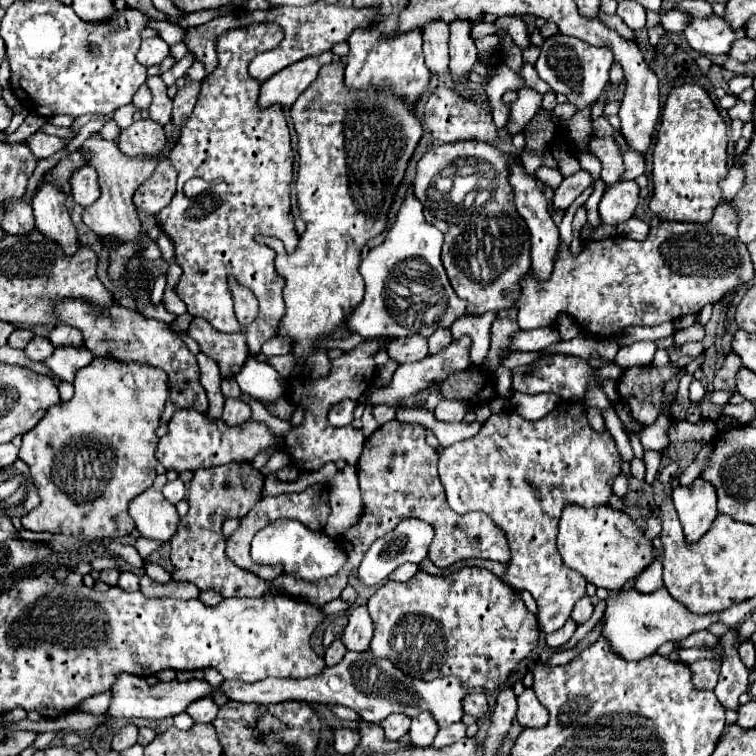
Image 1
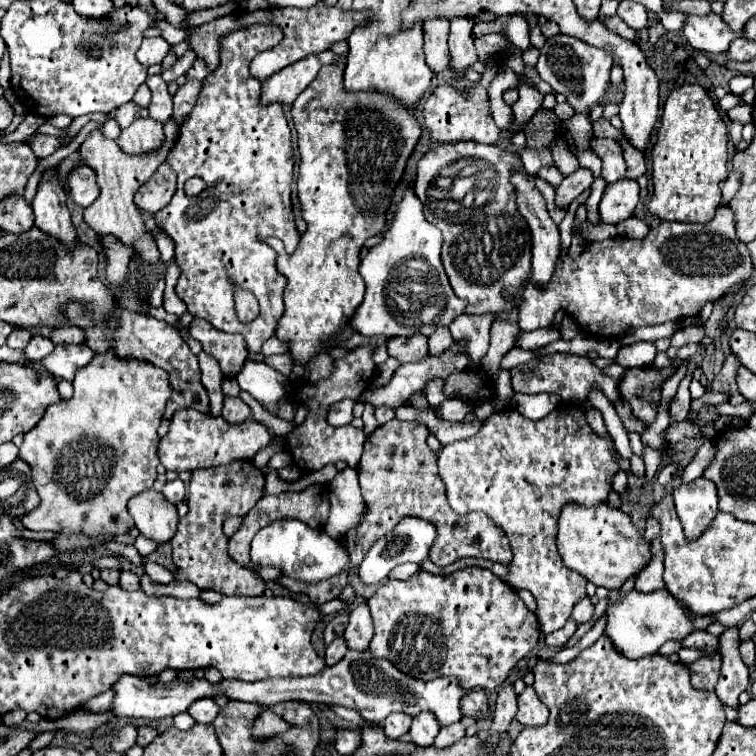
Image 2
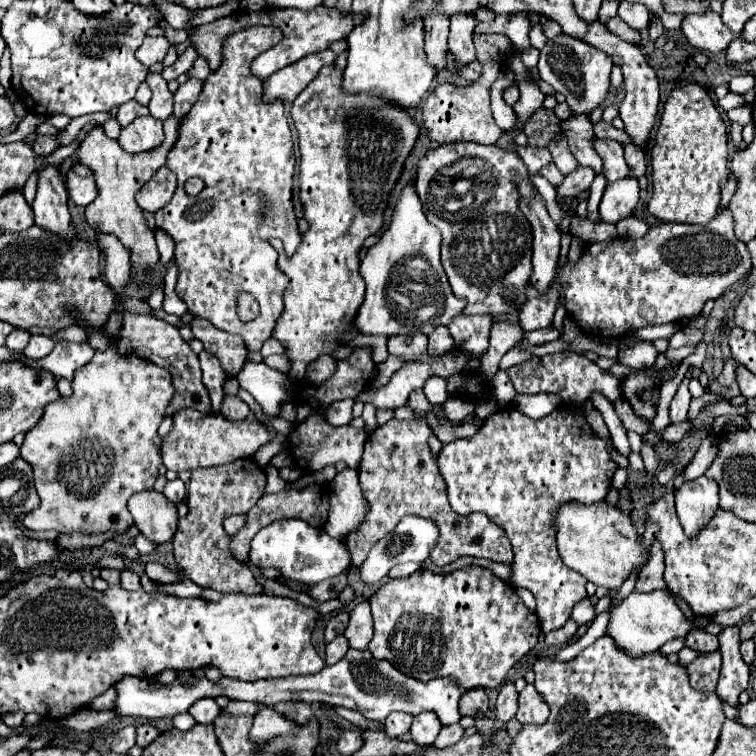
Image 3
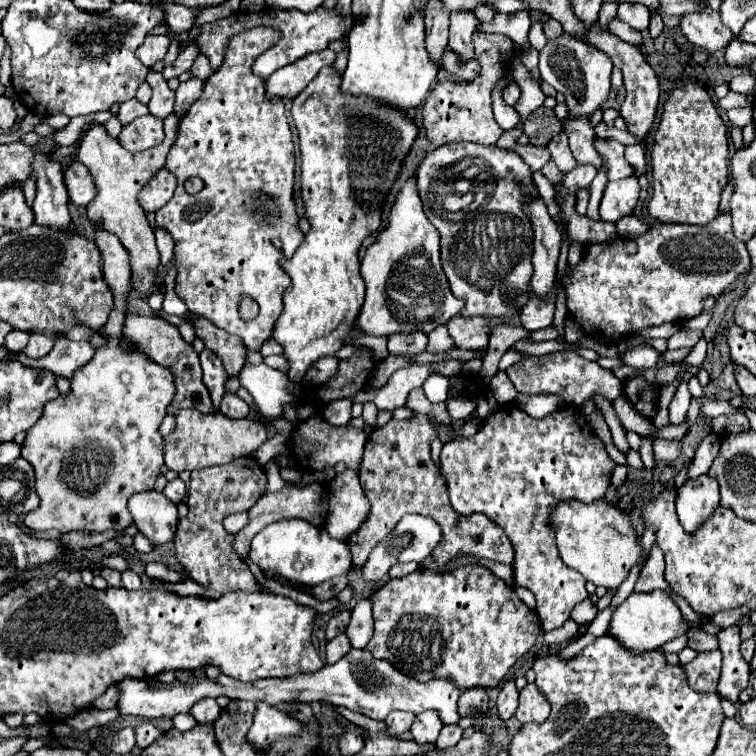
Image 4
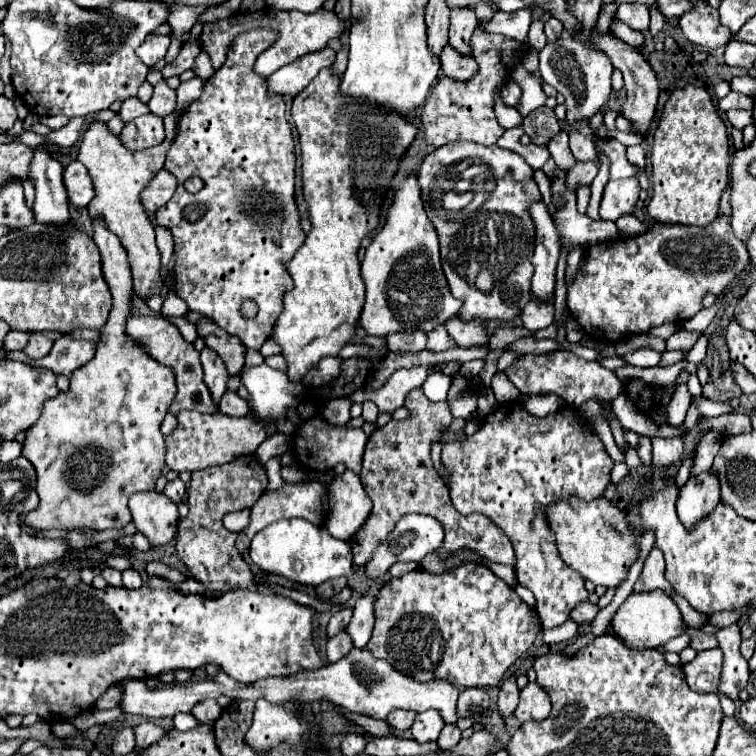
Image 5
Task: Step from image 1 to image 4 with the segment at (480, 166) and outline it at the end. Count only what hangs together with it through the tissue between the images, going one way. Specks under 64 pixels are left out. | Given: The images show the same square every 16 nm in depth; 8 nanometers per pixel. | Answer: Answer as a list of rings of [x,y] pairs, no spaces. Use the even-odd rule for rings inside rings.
[[[476,142],[444,144],[444,146],[428,152],[418,166],[416,184],[418,184],[420,200],[424,202],[424,212],[426,212],[428,220],[440,230],[440,236],[442,236],[442,266],[444,266],[444,272],[448,276],[452,294],[466,302],[462,316],[510,318],[512,314],[520,312],[524,302],[528,302],[526,292],[530,288],[530,278],[532,278],[532,262],[530,262],[530,258],[532,258],[532,224],[530,224],[528,216],[522,212],[526,196],[520,192],[520,184],[514,178],[522,178],[530,186],[530,192],[534,196],[538,194],[536,186],[530,182],[532,172],[528,170],[524,160],[516,152],[502,150],[498,146],[482,146],[482,144],[476,144]],[[460,174],[468,174],[468,180],[476,180],[476,182],[474,182],[472,202],[462,206],[464,208],[462,214],[460,214],[460,208],[458,208],[458,214],[456,214],[456,212],[448,212],[444,208],[444,200],[446,200],[446,196],[452,194],[452,190],[454,190],[452,182]],[[424,182],[438,182],[438,184],[434,188],[430,188],[424,196]],[[480,280],[492,280],[492,284],[486,288],[486,286],[480,284]]]

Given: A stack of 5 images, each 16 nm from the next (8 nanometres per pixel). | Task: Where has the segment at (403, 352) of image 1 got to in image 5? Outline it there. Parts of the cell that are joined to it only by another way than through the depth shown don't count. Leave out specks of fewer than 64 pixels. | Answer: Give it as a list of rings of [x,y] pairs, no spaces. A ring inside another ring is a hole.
[[[414,330],[414,332],[396,332],[388,334],[388,348],[390,352],[422,352],[426,348],[426,332]]]

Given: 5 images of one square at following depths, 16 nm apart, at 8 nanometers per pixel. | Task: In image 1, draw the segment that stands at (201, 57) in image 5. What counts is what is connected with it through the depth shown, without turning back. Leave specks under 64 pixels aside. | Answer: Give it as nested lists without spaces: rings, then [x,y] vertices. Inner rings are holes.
[[[195,61],[193,65],[187,70],[184,77],[187,81],[202,81],[206,77],[204,65],[201,62]]]

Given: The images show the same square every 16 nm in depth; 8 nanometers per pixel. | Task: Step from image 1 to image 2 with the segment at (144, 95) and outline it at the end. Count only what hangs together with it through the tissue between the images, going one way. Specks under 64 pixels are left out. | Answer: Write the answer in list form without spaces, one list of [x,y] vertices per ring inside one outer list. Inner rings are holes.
[[[142,84],[142,86],[138,88],[138,92],[136,92],[136,96],[134,96],[132,100],[134,100],[134,104],[136,104],[136,106],[140,106],[140,108],[148,108],[148,104],[150,104],[150,98],[152,98],[152,92],[150,92],[150,88],[148,88],[146,84]]]

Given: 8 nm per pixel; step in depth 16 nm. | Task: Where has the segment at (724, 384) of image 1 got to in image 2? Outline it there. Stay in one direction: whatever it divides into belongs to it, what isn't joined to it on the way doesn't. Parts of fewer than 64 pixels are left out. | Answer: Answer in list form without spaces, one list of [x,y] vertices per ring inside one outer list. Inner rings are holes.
[[[730,354],[724,364],[722,364],[722,370],[716,374],[714,382],[710,384],[710,390],[712,392],[728,392],[730,396],[736,396],[738,394],[738,386],[736,386],[736,372],[740,368],[740,360]]]

